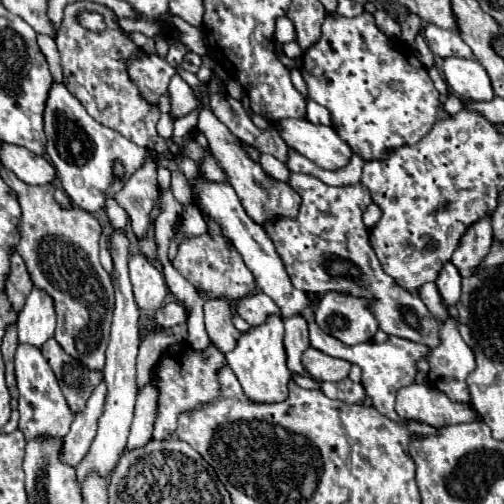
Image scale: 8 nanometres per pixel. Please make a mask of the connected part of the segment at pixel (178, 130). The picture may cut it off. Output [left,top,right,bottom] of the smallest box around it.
[174,108,200,144]

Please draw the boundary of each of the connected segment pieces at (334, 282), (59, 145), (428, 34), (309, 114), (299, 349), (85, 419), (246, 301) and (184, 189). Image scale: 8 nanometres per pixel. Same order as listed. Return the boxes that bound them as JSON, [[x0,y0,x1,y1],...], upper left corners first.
[[264,174,442,348],[44,82,148,212],[424,24,476,60],[306,96,330,126],[284,316,310,374],[60,382,106,466],[236,292,280,326],[172,172,192,206]]

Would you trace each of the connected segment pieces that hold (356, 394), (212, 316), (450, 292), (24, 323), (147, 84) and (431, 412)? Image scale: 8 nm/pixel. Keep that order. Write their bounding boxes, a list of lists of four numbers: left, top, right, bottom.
[[320,378,366,404],[204,298,240,352],[436,262,462,308],[18,290,56,348],[130,50,176,104],[396,384,478,428]]

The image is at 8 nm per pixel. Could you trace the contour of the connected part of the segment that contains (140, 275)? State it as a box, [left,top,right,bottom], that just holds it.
[128,252,168,312]

